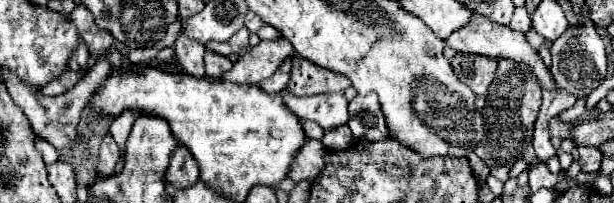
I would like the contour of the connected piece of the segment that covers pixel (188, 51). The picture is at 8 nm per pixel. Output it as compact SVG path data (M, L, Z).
M184 31L178 35L176 43L174 43L174 51L176 51L176 59L180 63L180 67L190 73L192 77L204 77L204 53L206 47L202 43L198 43L196 39L190 39Z

